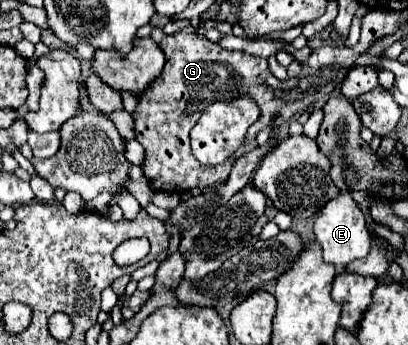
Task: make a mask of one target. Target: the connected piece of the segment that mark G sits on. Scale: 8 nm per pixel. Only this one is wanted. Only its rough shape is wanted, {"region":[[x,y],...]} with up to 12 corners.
{"region":[[190,30],[164,36],[162,76],[132,114],[156,190],[228,180],[188,154],[208,104],[250,96],[245,141],[298,112],[264,58]]}

